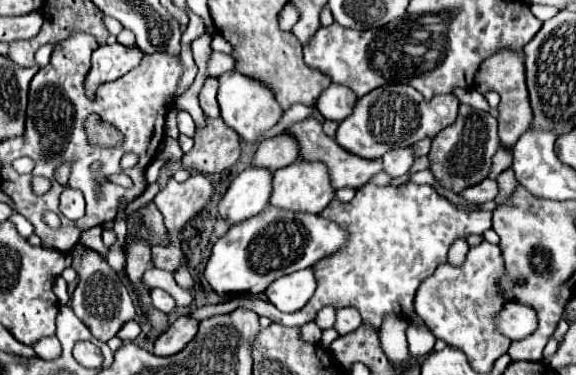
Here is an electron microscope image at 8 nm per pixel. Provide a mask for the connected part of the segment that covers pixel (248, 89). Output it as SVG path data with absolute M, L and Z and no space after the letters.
M223 72L221 76L217 76L217 80L219 80L217 102L221 106L221 118L225 120L225 124L231 130L235 130L239 134L239 138L245 142L249 142L249 144L261 142L263 134L269 128L273 128L283 114L273 92L267 86L263 86L261 82L255 82L239 72Z

